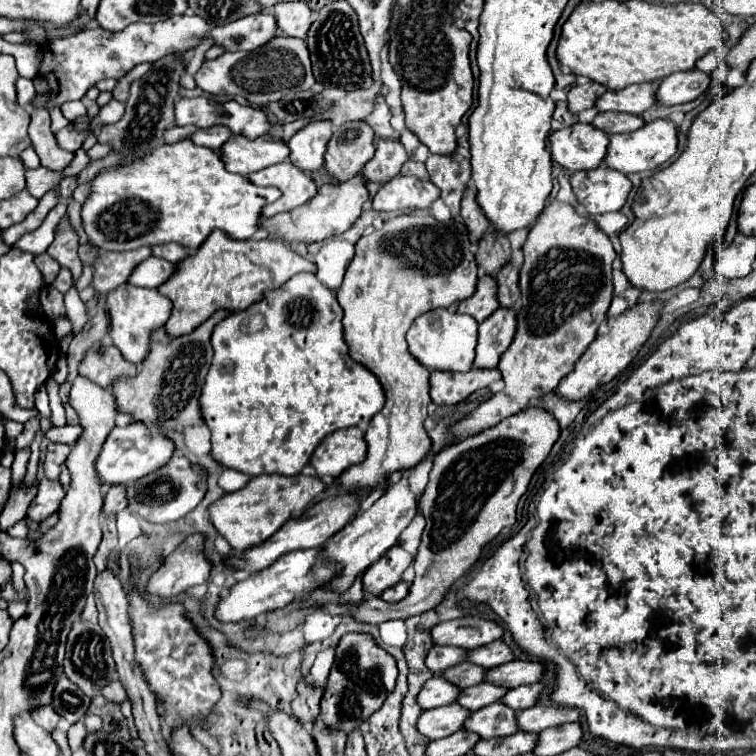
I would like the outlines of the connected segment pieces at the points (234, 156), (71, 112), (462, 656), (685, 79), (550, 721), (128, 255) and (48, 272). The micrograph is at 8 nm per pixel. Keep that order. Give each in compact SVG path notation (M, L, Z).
M234 135L220 149L220 159L224 159L226 169L244 177L258 169L282 163L288 159L288 155L290 149L280 139L274 139L270 135L258 137L256 141L250 141L242 135Z
M81 100L68 101L61 105L61 112L70 122L87 114L87 109Z
M434 645L430 649L430 655L426 655L426 665L430 667L430 671L440 675L446 669L456 667L462 661L466 661L466 653L468 651L462 649L462 647L440 647L440 645Z
M698 69L668 75L666 79L660 81L660 85L656 89L656 101L666 107L694 101L700 93L706 91L710 81L712 79Z
M534 705L530 709L518 711L518 727L528 733L540 733L546 727L558 727L578 719L580 719L580 709L574 709L574 707Z
M138 247L124 253L100 253L94 261L94 277L90 287L100 295L112 291L114 287L120 287L122 283L126 283L132 269L146 257L150 257L150 247Z
M40 253L40 255L36 255L36 267L42 271L44 287L52 285L54 279L56 279L56 275L58 275L58 269L60 269L58 261L52 259L48 253Z

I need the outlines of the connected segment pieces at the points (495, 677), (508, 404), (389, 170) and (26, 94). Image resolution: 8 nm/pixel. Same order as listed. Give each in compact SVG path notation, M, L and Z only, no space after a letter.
M510 661L496 669L490 669L490 675L486 675L486 681L504 685L508 689L538 683L546 673L546 665L540 661Z
M552 201L546 211L538 217L538 225L534 225L528 233L526 243L522 245L524 253L524 267L520 271L520 313L516 315L518 327L512 345L508 351L500 357L498 371L502 373L504 379L504 389L492 399L484 401L474 413L470 413L466 419L462 419L454 427L454 435L458 441L464 431L474 431L474 429L488 429L500 423L502 419L520 413L522 409L528 407L532 399L544 397L552 393L560 379L568 375L576 361L582 357L582 353L590 347L590 343L598 335L598 327L602 321L606 321L606 313L612 301L612 261L616 257L610 239L606 237L604 231L596 229L596 239L582 239L580 229L588 223L588 217L582 217L572 205Z
M380 139L376 143L376 153L374 157L366 163L366 167L362 169L362 179L366 183L388 183L390 179L394 179L402 165L408 161L408 153L404 151L404 147L398 141L388 141L388 139Z
M20 77L20 79L16 81L16 91L18 91L18 103L20 103L22 107L28 107L28 103L30 103L32 97L34 97L34 83L32 83L30 79Z

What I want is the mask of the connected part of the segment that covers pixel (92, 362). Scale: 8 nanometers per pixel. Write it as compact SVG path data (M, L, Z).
M100 345L88 349L80 367L80 375L86 375L94 383L108 387L118 377L130 377L138 373L138 367L122 357L122 353L114 345Z

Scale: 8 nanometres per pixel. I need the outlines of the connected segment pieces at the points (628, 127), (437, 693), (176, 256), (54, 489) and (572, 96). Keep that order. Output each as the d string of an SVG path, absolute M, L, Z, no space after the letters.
M598 113L592 121L594 127L604 131L606 135L614 133L632 133L644 125L642 117L636 115L618 115L618 113Z
M432 677L426 681L418 695L418 703L422 709L434 709L434 707L444 707L456 703L460 693L460 687L454 683L446 683L442 677Z
M166 243L166 245L154 245L152 247L152 255L166 259L170 263L178 263L180 259L184 259L190 251L186 251L186 247L182 247L180 243Z
M42 479L42 481L38 483L36 497L32 499L26 517L28 517L30 521L36 521L36 523L44 521L44 519L50 517L52 513L56 513L58 503L62 501L62 495L64 495L64 489L62 489L60 481Z
M593 81L584 85L574 85L568 91L568 109L572 113L580 113L584 109L590 109L590 107L594 107L596 100L606 91L606 87Z

